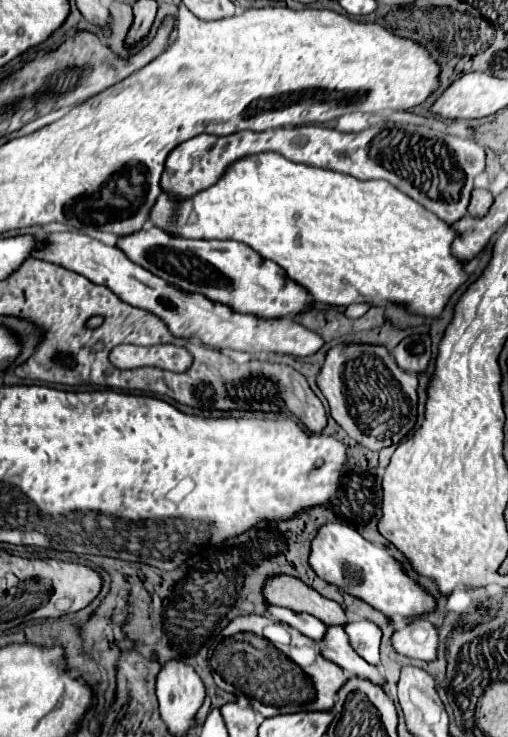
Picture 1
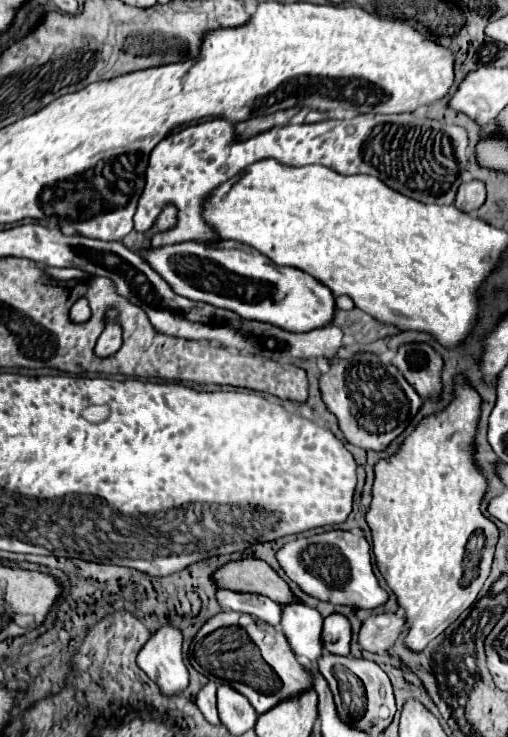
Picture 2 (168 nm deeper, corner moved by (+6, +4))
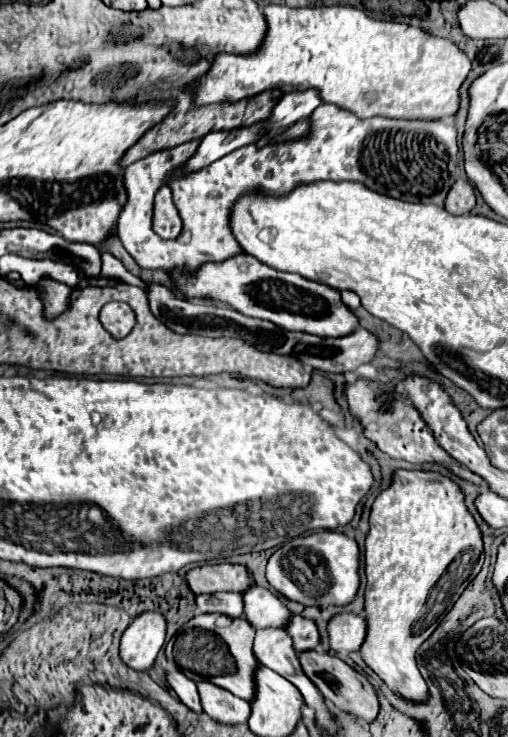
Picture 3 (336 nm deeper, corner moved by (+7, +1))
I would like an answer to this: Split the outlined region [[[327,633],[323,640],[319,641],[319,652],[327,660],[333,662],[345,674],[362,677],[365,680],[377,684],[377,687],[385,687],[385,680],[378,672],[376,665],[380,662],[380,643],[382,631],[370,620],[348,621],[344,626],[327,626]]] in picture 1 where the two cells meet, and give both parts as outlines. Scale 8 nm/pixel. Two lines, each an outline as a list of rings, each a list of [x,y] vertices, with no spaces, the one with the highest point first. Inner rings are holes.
[[[370,620],[348,621],[343,626],[347,639],[356,654],[365,662],[378,665],[380,662],[380,643],[382,631]]]
[[[326,625],[326,628],[326,636],[318,645],[323,657],[327,657],[327,660],[336,664],[345,674],[370,680],[377,687],[385,687],[385,680],[376,665],[368,664],[353,650],[343,626]]]

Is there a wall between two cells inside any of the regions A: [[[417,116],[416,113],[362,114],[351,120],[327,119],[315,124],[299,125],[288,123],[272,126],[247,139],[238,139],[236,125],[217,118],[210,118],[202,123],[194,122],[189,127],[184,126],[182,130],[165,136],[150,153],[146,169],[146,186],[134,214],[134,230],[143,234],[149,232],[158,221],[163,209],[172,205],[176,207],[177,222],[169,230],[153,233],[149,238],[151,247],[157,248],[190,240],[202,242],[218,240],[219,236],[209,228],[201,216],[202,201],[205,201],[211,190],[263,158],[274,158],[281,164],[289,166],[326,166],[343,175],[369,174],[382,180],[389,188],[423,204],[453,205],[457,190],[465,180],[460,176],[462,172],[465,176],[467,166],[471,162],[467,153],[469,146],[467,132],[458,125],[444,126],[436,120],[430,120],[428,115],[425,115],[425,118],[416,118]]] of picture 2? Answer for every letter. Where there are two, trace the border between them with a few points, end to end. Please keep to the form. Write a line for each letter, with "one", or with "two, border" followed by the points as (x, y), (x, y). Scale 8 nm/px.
A: one

